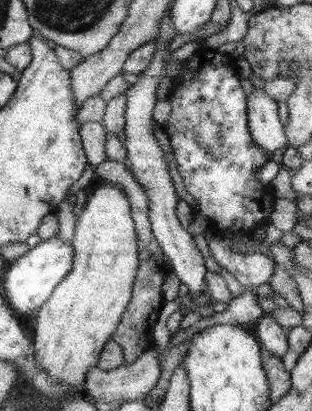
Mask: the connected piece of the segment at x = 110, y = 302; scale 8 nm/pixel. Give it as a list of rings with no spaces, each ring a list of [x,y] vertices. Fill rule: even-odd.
[[[100,185],[88,196],[83,211],[77,217],[75,236],[71,241],[75,253],[72,271],[62,280],[44,307],[30,319],[34,324],[33,339],[39,364],[52,377],[70,385],[72,391],[84,392],[88,372],[97,367],[102,348],[110,338],[114,338],[114,332],[132,303],[136,276],[140,271],[139,230],[136,229],[132,214],[132,201],[120,187]]]

